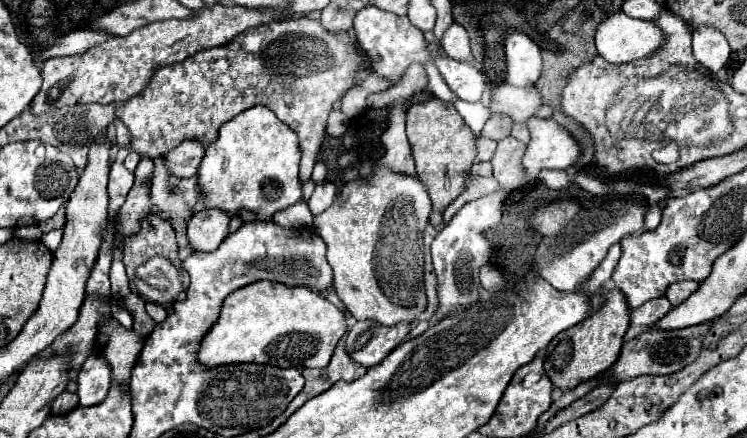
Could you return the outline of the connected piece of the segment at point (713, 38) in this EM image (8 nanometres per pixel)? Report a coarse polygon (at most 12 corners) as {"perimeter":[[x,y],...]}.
{"perimeter":[[715,28],[693,32],[693,56],[717,74],[731,48]]}

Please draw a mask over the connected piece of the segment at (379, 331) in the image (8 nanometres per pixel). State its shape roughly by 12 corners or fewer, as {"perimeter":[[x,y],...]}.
{"perimeter":[[357,322],[347,354],[373,368],[409,334],[409,324]]}

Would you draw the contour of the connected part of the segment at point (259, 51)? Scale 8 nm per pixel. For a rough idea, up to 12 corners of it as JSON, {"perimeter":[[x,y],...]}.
{"perimeter":[[273,20],[159,70],[117,108],[129,150],[209,146],[263,104],[313,172],[363,64],[347,32]]}

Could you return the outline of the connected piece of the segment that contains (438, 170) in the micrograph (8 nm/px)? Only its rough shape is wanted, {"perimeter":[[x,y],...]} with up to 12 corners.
{"perimeter":[[437,98],[407,110],[429,222],[465,190],[475,136]]}

